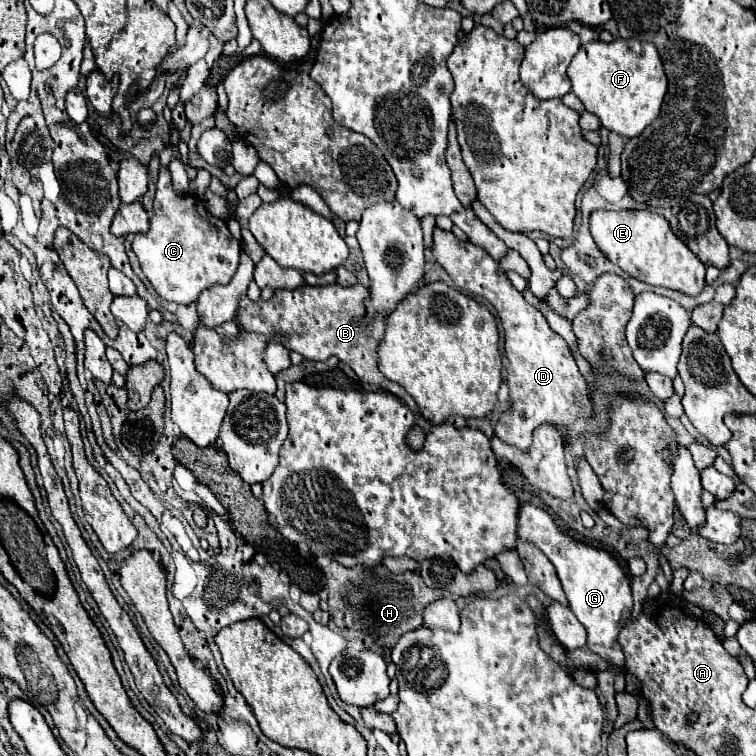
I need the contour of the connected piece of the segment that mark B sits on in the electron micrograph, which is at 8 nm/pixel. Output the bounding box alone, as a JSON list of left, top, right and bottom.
[236,283,418,415]

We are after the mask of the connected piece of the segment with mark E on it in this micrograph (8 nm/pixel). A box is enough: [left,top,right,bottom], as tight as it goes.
[590,209,706,295]

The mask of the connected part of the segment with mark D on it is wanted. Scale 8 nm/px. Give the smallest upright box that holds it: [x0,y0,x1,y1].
[432,229,592,451]

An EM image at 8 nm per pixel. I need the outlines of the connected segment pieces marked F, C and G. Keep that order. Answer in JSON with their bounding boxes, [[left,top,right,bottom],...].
[[568,39,668,139],[132,169,240,305],[518,503,632,667]]

